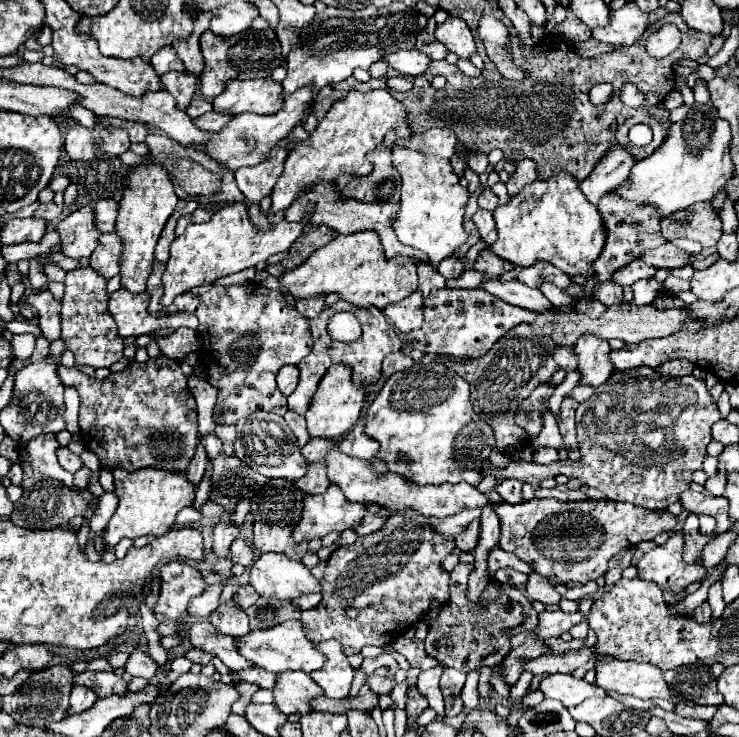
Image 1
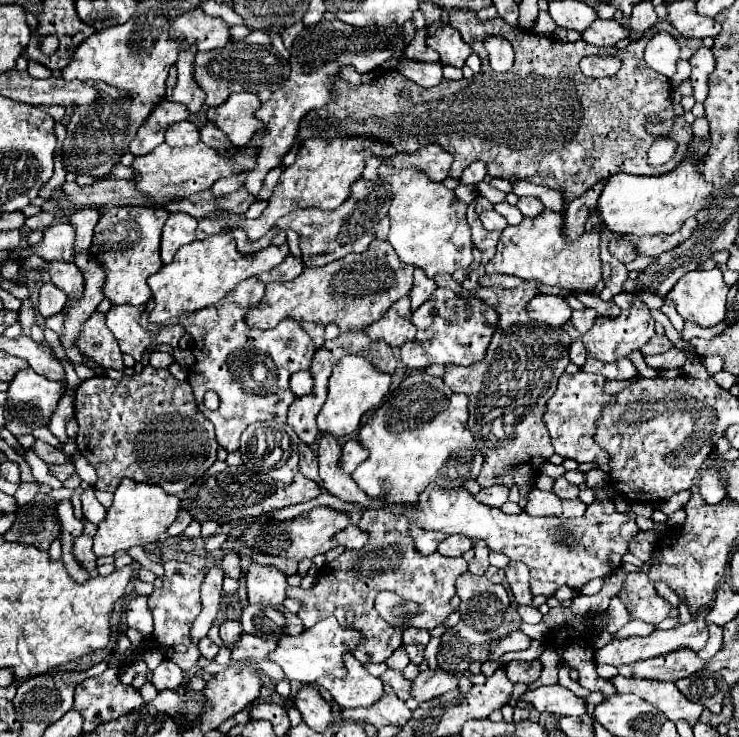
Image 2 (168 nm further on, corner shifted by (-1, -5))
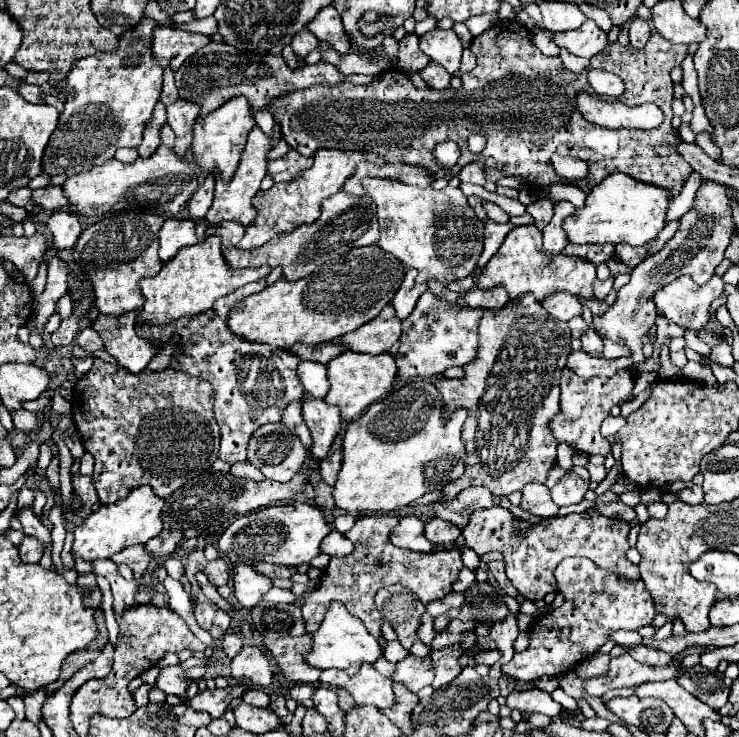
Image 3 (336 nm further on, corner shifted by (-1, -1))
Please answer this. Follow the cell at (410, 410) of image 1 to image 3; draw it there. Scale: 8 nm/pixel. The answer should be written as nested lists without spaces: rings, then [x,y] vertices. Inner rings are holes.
[[[410,381],[392,399],[396,401],[390,407],[388,401],[370,405],[344,433],[344,459],[332,497],[338,509],[354,517],[360,513],[384,515],[396,511],[428,491],[442,489],[464,473],[466,453],[460,429],[466,421],[466,411],[452,413],[450,421],[442,421],[442,397],[430,381]]]

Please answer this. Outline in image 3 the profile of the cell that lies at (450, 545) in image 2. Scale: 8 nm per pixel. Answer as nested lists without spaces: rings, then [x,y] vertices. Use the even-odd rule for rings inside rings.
[[[430,515],[430,517],[426,519],[424,535],[426,535],[428,541],[432,541],[434,545],[440,545],[440,543],[454,543],[460,533],[462,533],[462,531],[460,531],[456,525],[448,523],[448,521],[442,521],[442,519],[434,517],[434,515]]]

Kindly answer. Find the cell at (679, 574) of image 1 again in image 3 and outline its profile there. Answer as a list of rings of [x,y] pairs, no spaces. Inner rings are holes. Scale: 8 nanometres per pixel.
[[[568,557],[556,567],[558,591],[564,597],[564,603],[542,615],[538,623],[530,625],[530,643],[524,651],[514,653],[512,661],[502,665],[502,671],[520,681],[536,681],[538,677],[550,675],[556,677],[560,673],[570,671],[576,663],[594,655],[610,637],[610,633],[618,629],[638,631],[652,623],[656,609],[650,601],[650,593],[642,581],[618,581],[614,573],[606,573],[606,569],[598,569],[590,559],[584,557]]]

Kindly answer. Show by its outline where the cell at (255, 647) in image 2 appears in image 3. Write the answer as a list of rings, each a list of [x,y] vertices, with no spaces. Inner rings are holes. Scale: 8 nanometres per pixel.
[[[308,633],[302,637],[280,637],[276,641],[266,639],[264,647],[278,661],[278,667],[288,679],[296,683],[318,683],[322,669],[306,663],[306,655],[312,651],[312,637]]]

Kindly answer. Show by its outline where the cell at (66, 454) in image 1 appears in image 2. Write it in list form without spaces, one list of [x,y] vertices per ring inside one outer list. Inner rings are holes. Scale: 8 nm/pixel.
[[[36,441],[34,443],[34,453],[44,461],[44,463],[52,463],[52,465],[66,465],[70,463],[70,457],[60,451],[60,449],[54,449],[52,445],[44,443],[44,441]]]

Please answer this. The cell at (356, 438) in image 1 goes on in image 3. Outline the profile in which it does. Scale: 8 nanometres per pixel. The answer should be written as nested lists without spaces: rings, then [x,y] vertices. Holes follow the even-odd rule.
[[[336,451],[336,453],[332,453],[330,457],[326,457],[324,461],[320,461],[318,471],[320,471],[324,483],[328,483],[328,485],[334,485],[334,483],[336,483],[340,463],[342,463],[342,453],[340,453],[340,451]]]

